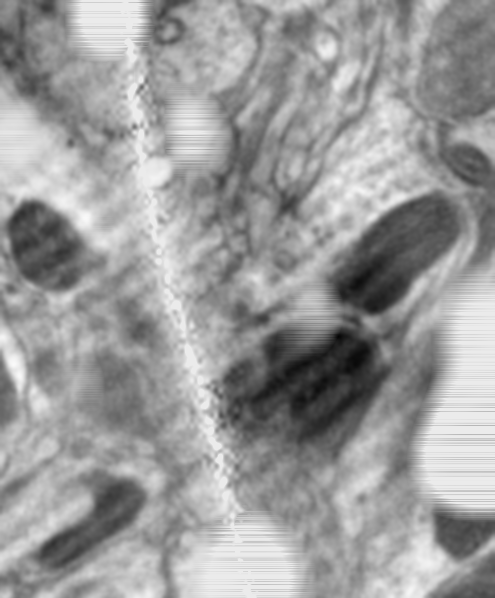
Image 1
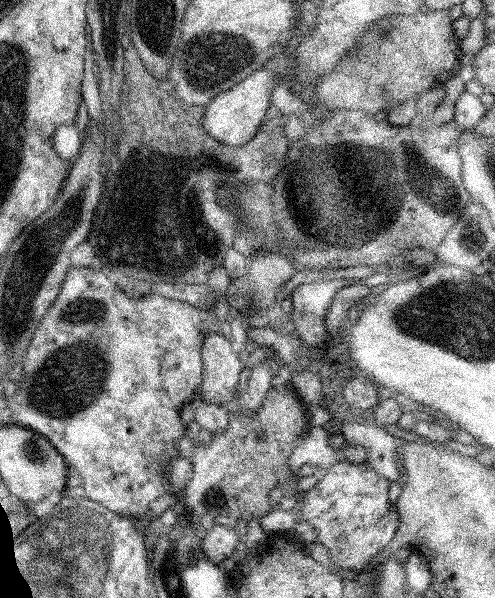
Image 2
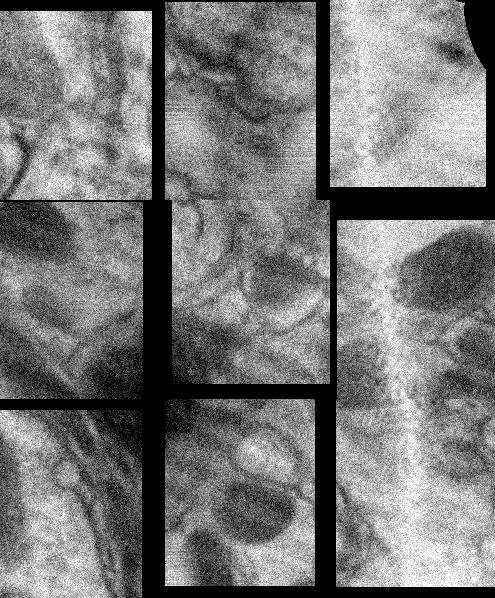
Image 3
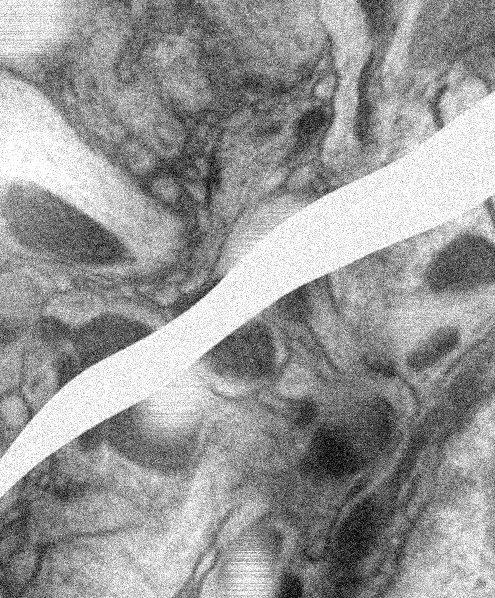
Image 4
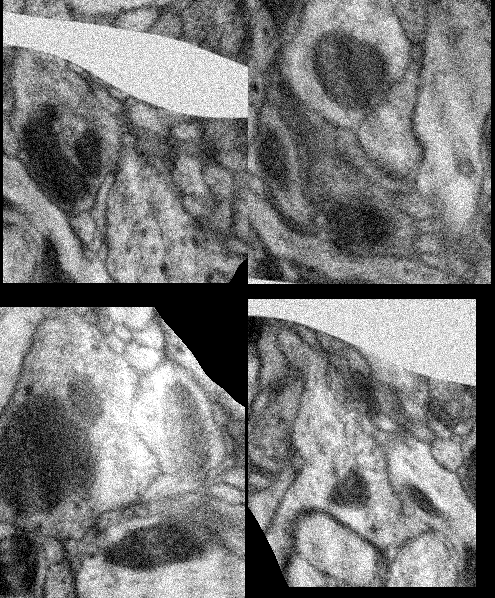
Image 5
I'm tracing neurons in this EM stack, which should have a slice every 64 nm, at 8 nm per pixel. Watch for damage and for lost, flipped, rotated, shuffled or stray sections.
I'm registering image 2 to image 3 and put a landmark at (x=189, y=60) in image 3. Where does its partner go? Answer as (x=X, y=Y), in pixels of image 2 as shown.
(x=247, y=540)

